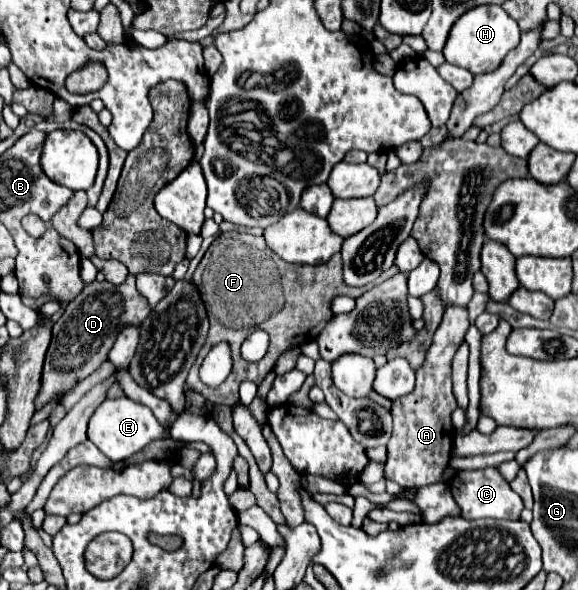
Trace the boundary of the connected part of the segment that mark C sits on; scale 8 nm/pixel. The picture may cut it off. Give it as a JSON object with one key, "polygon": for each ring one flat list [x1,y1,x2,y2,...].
{"polygon":[[486,467,486,469,474,469,474,471,460,471,458,477,454,477,448,483,454,501,462,509,464,519,482,519,482,517,492,517,492,519,520,519,520,513,524,509,522,499,512,491,512,487,502,479,496,467]]}

